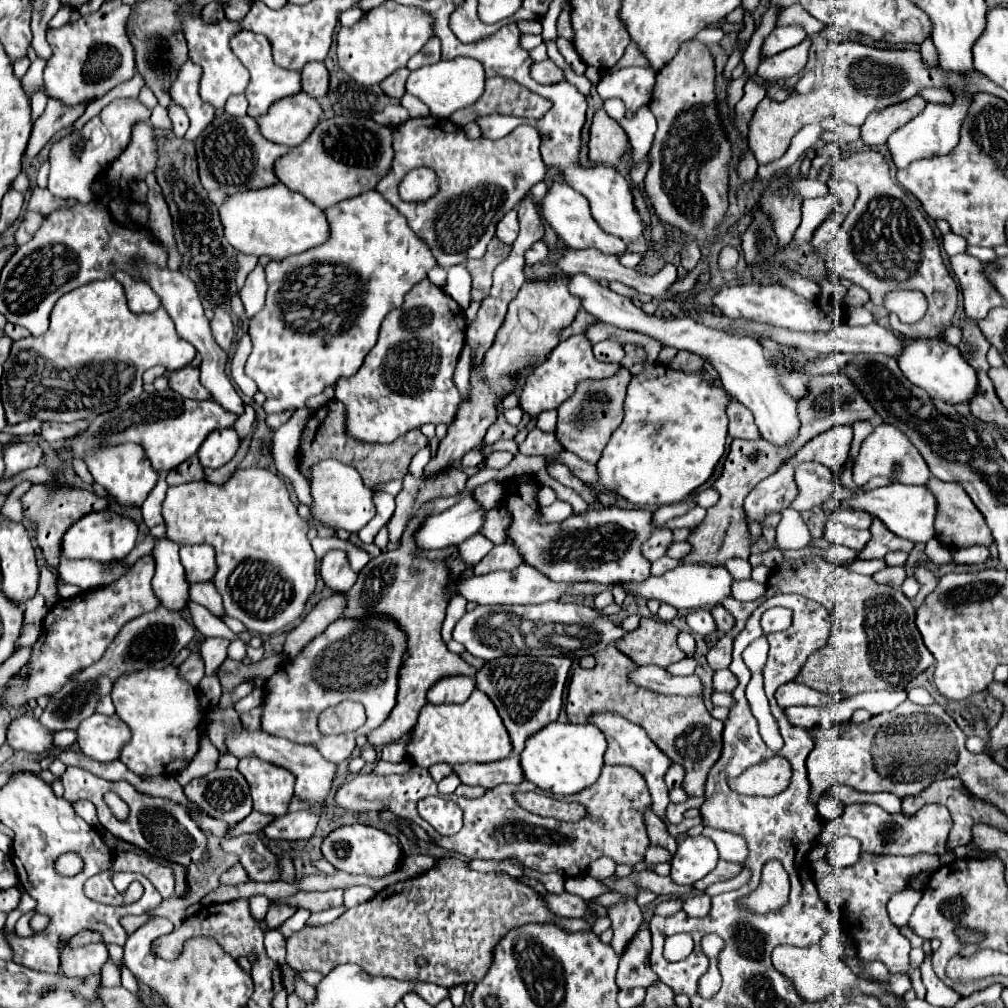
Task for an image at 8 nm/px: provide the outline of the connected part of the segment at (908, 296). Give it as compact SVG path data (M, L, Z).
M895 291L887 293L883 307L889 313L895 313L903 323L915 323L919 321L927 310L927 300L919 291Z

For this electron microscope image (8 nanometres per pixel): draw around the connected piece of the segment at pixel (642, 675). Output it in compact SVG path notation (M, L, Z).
M645 665L645 667L637 667L631 673L631 679L635 685L647 687L651 691L657 693L669 693L669 695L695 695L701 697L703 695L703 683L699 677L689 675L689 677L675 677L671 673L667 673L661 667L655 665Z

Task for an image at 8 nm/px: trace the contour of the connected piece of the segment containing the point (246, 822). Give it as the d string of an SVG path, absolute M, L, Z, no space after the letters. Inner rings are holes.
M253 811L253 813L249 813L243 821L235 823L235 825L229 829L227 839L235 839L235 837L239 837L239 835L243 835L243 833L259 833L269 821L273 821L273 817L263 815L263 813L259 813L259 811Z

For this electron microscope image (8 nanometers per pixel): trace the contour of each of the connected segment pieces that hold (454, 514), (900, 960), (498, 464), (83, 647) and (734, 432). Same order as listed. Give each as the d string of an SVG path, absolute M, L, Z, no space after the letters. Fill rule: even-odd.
M465 495L457 505L429 517L415 535L415 543L425 551L459 545L483 527L485 513L473 495Z
M917 853L915 857L901 857L901 855L871 857L871 855L865 855L859 863L851 865L843 871L829 867L827 859L819 859L819 861L811 863L811 871L813 871L813 879L817 885L819 897L829 905L835 899L835 903L839 907L843 907L847 919L857 921L855 927L867 929L867 935L853 935L857 941L857 955L863 961L881 961L891 971L891 974L909 973L913 989L917 993L917 999L925 999L925 987L921 983L921 973L913 971L909 967L911 945L901 935L901 931L891 923L891 919L887 915L887 901L891 899L891 895L895 895L907 887L909 875L915 875L919 871L933 873L939 867L941 867L939 859L935 855L927 855L927 853Z
M495 451L493 453L493 459L487 459L487 467L491 467L491 469L503 469L509 461L511 461L511 453L507 453L507 451Z
M145 555L119 581L85 591L71 599L57 601L43 621L43 635L33 645L33 653L29 659L31 663L29 681L23 683L19 679L13 679L9 683L5 701L11 703L15 709L19 709L27 703L27 699L37 699L39 695L53 695L75 673L99 661L107 645L113 641L113 637L127 621L147 611L153 611L159 605L159 599L151 589L153 575L155 575L155 559L151 555Z
M733 397L727 405L727 417L729 417L729 435L733 439L759 439L761 433L751 417L751 411Z

